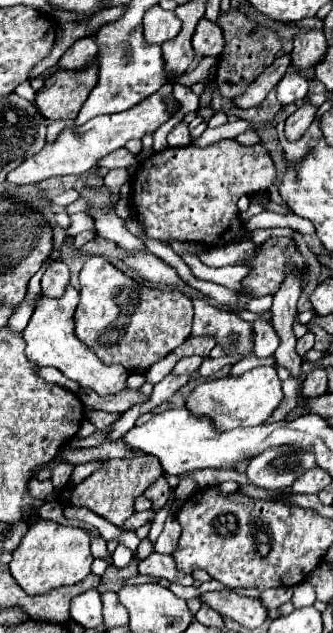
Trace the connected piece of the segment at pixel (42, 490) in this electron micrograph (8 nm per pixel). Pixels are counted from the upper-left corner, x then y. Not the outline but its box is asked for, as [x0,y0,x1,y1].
[28,478,54,500]

